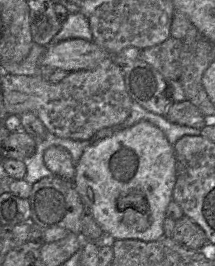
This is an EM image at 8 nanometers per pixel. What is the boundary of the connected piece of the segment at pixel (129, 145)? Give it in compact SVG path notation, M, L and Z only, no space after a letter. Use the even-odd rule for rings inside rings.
M145 120L87 147L75 164L73 178L87 211L110 240L156 241L163 238L163 222L168 204L173 200L175 182L176 159L173 145L159 127ZM130 201L134 203L128 204ZM140 201L145 201L146 207L143 208L149 217L149 226L144 231L137 231L123 223L120 210L124 203L133 208L138 207Z

